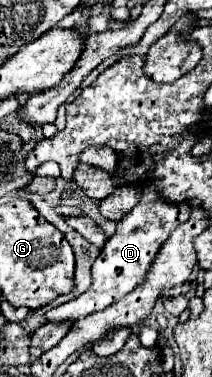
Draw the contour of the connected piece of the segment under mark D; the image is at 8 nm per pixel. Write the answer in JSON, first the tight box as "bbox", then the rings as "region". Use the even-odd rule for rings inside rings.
{"bbox":[46,186,190,322],"region":[[[146,186],[142,190],[142,198],[136,204],[136,208],[132,212],[128,212],[128,216],[124,220],[118,222],[116,232],[108,238],[108,242],[102,248],[102,254],[96,258],[96,262],[92,266],[92,278],[94,278],[92,286],[82,296],[46,312],[48,320],[50,322],[78,320],[78,318],[98,312],[98,310],[110,306],[112,302],[116,302],[118,298],[126,296],[130,290],[134,290],[138,284],[142,284],[142,280],[146,280],[146,272],[150,272],[150,264],[154,264],[154,256],[158,256],[158,248],[162,248],[162,244],[168,240],[170,232],[178,224],[186,222],[188,216],[190,216],[190,204],[186,204],[186,202],[164,204],[154,196],[150,186]]]}

